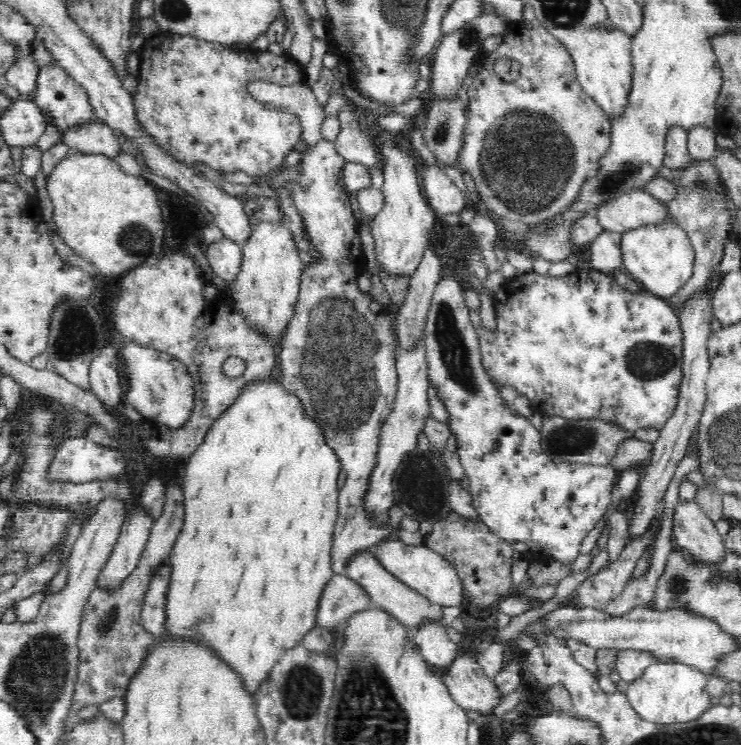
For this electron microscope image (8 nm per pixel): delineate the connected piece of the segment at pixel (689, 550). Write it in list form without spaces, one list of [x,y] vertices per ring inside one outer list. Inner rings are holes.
[[[693,500],[676,504],[673,520],[672,544],[683,550],[692,563],[720,566],[724,562],[722,536],[715,522]]]

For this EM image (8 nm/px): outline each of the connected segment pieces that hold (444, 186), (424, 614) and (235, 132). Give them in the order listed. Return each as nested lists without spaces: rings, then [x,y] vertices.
[[[423,166],[423,189],[426,198],[438,217],[460,214],[470,205],[466,194],[459,190],[445,171],[436,166]]]
[[[368,548],[356,551],[344,565],[345,574],[353,581],[362,585],[362,588],[370,595],[372,605],[389,612],[412,632],[418,630],[424,624],[430,624],[430,622],[432,624],[442,624],[444,622],[442,606],[431,603],[418,591],[410,588],[404,582],[400,581],[397,576],[390,573],[380,563],[380,559],[376,557],[376,553],[372,549]]]
[[[178,33],[160,34],[146,39],[139,53],[140,74],[136,78],[136,92],[131,96],[139,132],[149,136],[167,156],[182,163],[186,169],[202,164],[208,170],[222,174],[244,172],[254,179],[264,178],[282,166],[286,156],[300,140],[300,119],[250,94],[248,86],[258,81],[272,84],[304,82],[304,67],[289,55],[274,55],[268,50],[251,48],[234,51],[228,45],[210,43]]]

